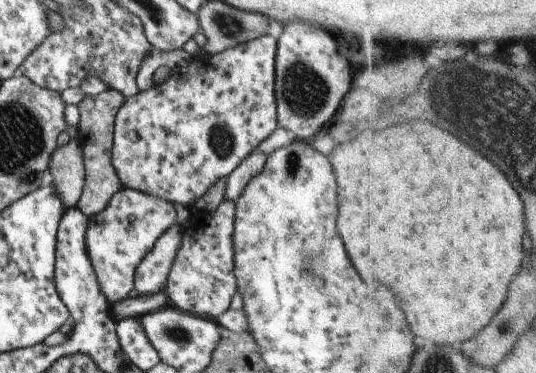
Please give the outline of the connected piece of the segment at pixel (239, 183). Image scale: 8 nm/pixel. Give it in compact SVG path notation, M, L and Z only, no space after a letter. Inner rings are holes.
M255 149L247 157L244 157L235 169L225 177L224 199L235 200L243 191L247 182L258 172L266 162L266 155Z

